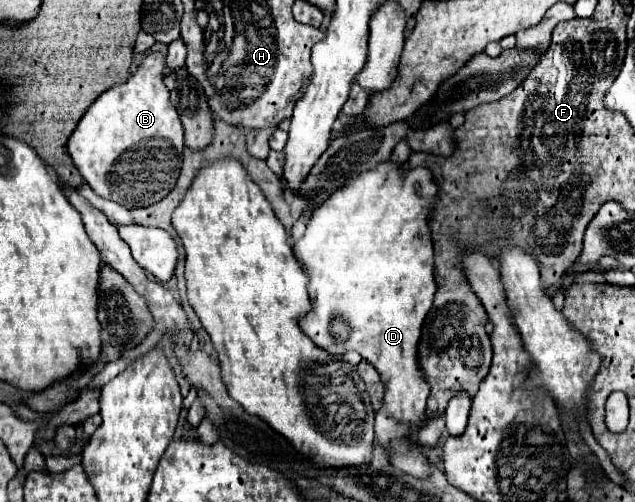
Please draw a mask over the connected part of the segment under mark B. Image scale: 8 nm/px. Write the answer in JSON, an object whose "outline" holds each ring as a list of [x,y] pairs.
{"outline":[[[149,52],[125,84],[103,92],[91,104],[69,138],[69,154],[85,182],[127,210],[165,198],[181,170],[183,126],[163,84],[163,70],[165,56]]]}

